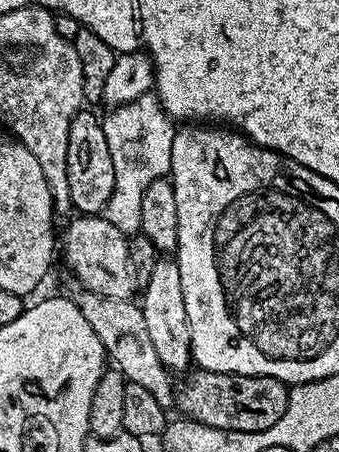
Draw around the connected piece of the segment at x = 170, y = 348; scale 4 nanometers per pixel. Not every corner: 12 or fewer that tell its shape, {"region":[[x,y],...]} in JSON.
{"region":[[158,256],[139,304],[155,352],[174,374],[193,361],[179,263]]}

